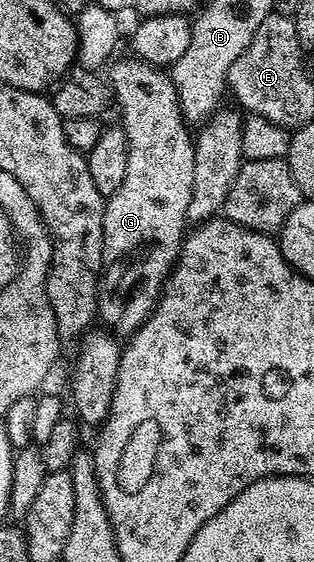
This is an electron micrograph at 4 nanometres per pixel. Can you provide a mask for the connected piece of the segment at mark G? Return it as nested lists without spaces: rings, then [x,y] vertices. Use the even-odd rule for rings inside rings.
[[[128,56],[125,62],[113,61],[110,66],[112,78],[110,77],[110,89],[114,95],[115,105],[120,105],[120,118],[122,129],[126,136],[128,145],[128,159],[126,160],[126,177],[122,180],[122,188],[118,192],[107,195],[104,203],[104,223],[102,224],[102,264],[100,265],[100,308],[98,318],[111,333],[117,336],[131,336],[136,333],[138,327],[144,323],[154,312],[154,308],[160,303],[160,295],[164,292],[164,283],[168,281],[173,266],[176,265],[176,257],[180,255],[180,244],[186,237],[184,224],[189,221],[187,208],[191,202],[191,193],[194,187],[194,162],[195,162],[195,141],[193,131],[190,132],[189,123],[186,121],[183,112],[180,110],[179,96],[176,94],[176,86],[171,77],[163,69],[149,66],[147,62],[141,62],[135,56]]]

